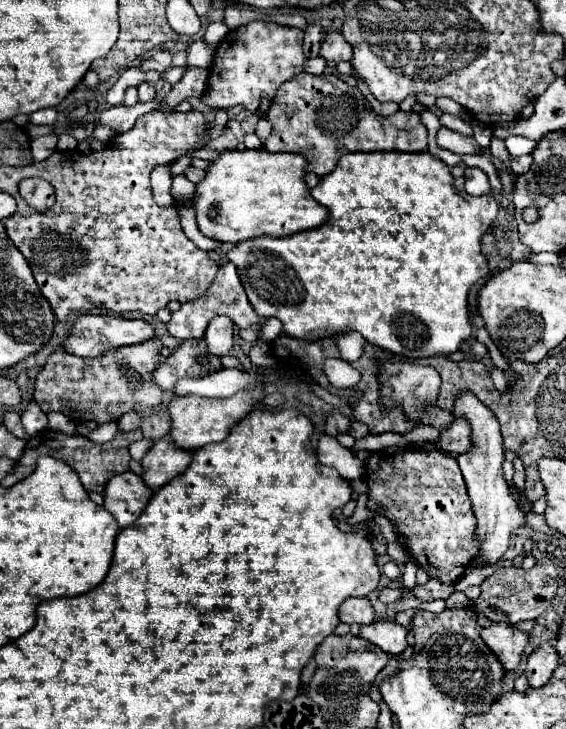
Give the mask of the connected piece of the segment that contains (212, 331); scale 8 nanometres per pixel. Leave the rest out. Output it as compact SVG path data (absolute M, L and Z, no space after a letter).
M215 316L205 332L205 340L207 340L207 348L209 354L217 354L217 356L225 356L231 352L233 348L233 322L229 316Z

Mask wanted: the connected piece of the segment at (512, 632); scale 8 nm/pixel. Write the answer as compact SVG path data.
M493 622L489 628L481 630L481 638L497 658L501 658L505 670L515 670L529 642L529 632L523 632L509 622Z

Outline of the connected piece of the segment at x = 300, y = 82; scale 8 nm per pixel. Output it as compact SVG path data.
M301 74L285 82L273 104L269 106L267 120L273 130L265 142L265 148L271 152L297 152L303 154L309 164L307 170L319 176L329 174L341 156L341 150L347 152L375 152L375 150L399 150L399 152L427 152L427 128L415 112L411 112L411 132L399 130L397 124L403 124L403 112L397 112L393 118L375 114L367 98L355 88L339 88L327 82L323 76Z

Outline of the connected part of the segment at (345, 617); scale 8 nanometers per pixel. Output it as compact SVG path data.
M367 596L347 598L341 606L341 622L345 624L371 624L375 622L375 610Z

